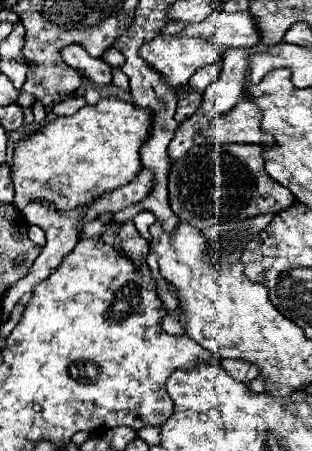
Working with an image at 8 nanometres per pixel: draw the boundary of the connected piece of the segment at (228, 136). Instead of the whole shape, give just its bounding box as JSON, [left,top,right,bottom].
[198,100,274,144]

